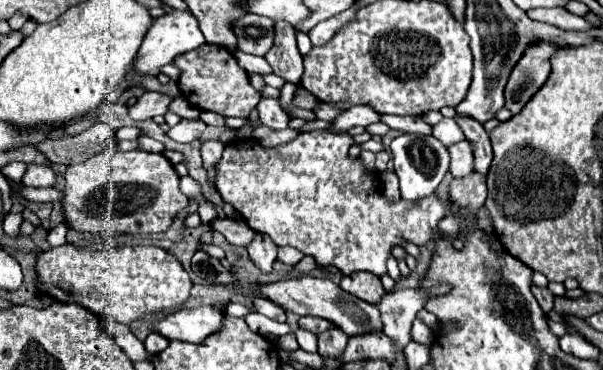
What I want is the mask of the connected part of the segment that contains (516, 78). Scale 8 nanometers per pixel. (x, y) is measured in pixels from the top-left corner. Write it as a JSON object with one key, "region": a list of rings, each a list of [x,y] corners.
{"region":[[[536,41],[528,45],[520,61],[514,65],[508,85],[506,85],[506,109],[510,109],[514,115],[522,111],[522,107],[538,93],[538,89],[548,81],[550,77],[550,57],[564,49],[566,45],[548,43],[548,41]]]}

